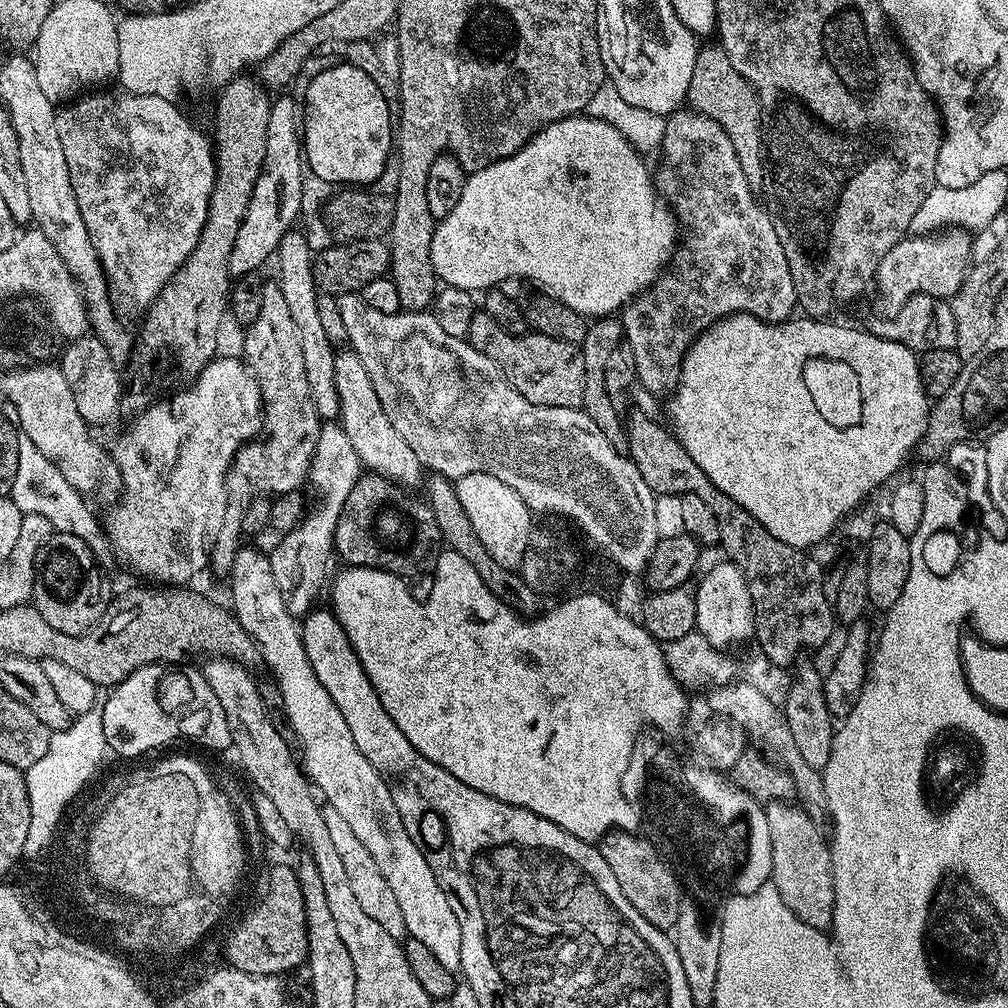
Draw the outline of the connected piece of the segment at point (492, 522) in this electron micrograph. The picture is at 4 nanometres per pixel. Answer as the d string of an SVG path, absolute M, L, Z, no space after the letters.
M466 474L455 481L458 502L462 502L462 510L466 510L466 518L470 518L474 526L474 534L478 534L478 542L490 550L494 562L503 568L515 569L522 562L528 549L528 539L532 537L534 513L522 502L522 498L506 482L498 482L490 474Z

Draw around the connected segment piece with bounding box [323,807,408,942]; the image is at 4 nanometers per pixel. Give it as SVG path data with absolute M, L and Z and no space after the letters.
M325 807L323 814L326 818L326 831L329 832L330 838L334 842L334 850L340 855L342 867L346 869L350 887L354 889L354 895L356 895L358 903L362 905L362 911L368 917L374 918L374 922L378 922L378 926L382 926L382 930L386 930L386 934L390 934L390 938L394 938L397 942L403 941L408 936L406 918L402 918L398 898L395 896L394 890L390 890L382 870L378 870L378 862L374 862L370 850L366 850L366 846L362 846L362 842L354 835L353 828L346 823L346 818L342 818L342 814L338 814L338 810Z

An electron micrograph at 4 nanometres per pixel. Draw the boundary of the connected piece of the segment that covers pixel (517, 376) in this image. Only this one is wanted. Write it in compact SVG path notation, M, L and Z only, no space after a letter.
M483 310L477 311L475 318L470 322L466 340L479 352L491 356L506 373L508 383L530 402L538 406L581 407L582 390L586 390L586 366L582 362L582 354L577 345L531 330L523 336L511 336Z

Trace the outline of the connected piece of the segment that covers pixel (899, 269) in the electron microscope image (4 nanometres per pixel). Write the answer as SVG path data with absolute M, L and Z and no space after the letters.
M963 228L937 231L929 235L909 235L897 242L882 258L876 271L874 288L880 291L880 300L895 310L904 305L911 296L930 294L941 298L956 295L970 271L973 237Z

